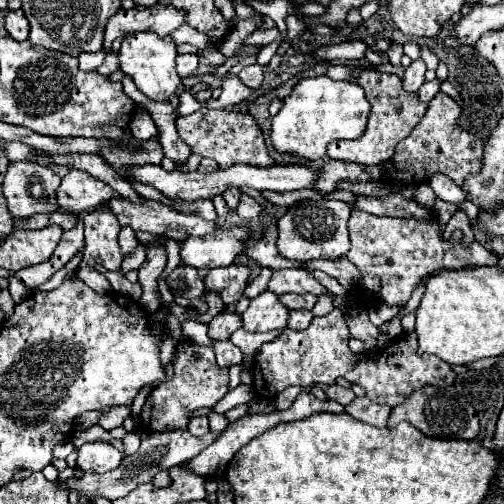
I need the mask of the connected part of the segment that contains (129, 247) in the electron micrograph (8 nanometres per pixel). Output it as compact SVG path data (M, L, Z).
M130 227L121 228L118 235L118 242L120 242L120 250L122 250L124 256L128 252L132 252L136 248L136 244L139 244L138 240L136 240L136 232Z

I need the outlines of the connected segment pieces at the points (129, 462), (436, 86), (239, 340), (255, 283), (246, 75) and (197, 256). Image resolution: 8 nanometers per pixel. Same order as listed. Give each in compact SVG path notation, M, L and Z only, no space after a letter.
M174 430L174 432L150 432L150 434L144 434L142 438L144 440L142 440L138 452L134 456L124 458L122 464L120 464L120 468L116 468L112 472L106 472L106 474L100 474L100 476L92 476L92 472L84 472L84 476L80 480L70 478L64 486L68 486L70 490L84 492L88 498L92 498L92 496L104 496L108 500L116 500L116 498L126 496L128 492L132 492L136 486L140 486L144 482L152 482L152 478L158 472L170 470L172 466L178 466L178 464L182 464L186 460L192 460L204 448L208 448L218 438L218 434L208 432L208 434L200 436L200 438L196 438L188 430Z
M434 78L434 80L430 80L430 82L424 82L424 84L420 86L420 90L418 90L420 100L424 100L424 102L428 104L428 102L436 96L436 92L440 92L440 84L442 84L440 78Z
M240 328L240 330L236 330L236 332L232 334L230 342L236 344L236 346L242 350L244 356L248 356L248 354L258 352L262 344L266 344L266 342L270 342L270 340L276 340L280 334L282 334L280 330L276 330L276 332L266 332L266 334L258 334L258 332L246 332L244 328Z
M262 268L262 270L260 270L260 276L256 276L256 278L246 286L244 296L246 296L246 298L254 298L254 296L258 296L262 290L266 290L266 282L270 280L270 274L272 274L272 270Z
M252 64L252 66L244 66L240 72L238 72L238 78L242 80L242 84L246 84L250 90L260 90L262 86L262 66L258 64Z
M232 226L230 230L216 228L206 236L190 236L182 242L182 264L194 268L218 268L230 266L236 256L246 250L246 242L252 238L248 226Z

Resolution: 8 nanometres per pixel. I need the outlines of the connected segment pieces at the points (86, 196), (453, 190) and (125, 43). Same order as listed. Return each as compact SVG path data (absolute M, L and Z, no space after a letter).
M76 170L68 172L58 188L58 204L76 214L84 212L90 206L104 204L112 198L120 198L120 194L112 190L108 184L88 176L86 172Z
M436 174L436 176L430 178L428 184L432 186L432 190L436 192L436 196L438 196L440 200L444 200L444 202L454 202L454 204L464 202L464 190L462 190L460 186L456 186L454 180L450 180L448 176Z
M134 32L122 40L122 46L118 50L120 70L132 76L138 90L152 100L166 100L170 94L178 90L182 80L176 72L176 56L178 56L176 42L170 36L160 38L154 32Z

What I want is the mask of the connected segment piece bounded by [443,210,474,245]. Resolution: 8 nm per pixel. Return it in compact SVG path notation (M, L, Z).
M462 210L456 211L454 217L451 218L448 224L446 224L443 232L443 237L445 239L451 238L455 230L462 231L464 245L468 245L474 240L471 224Z

